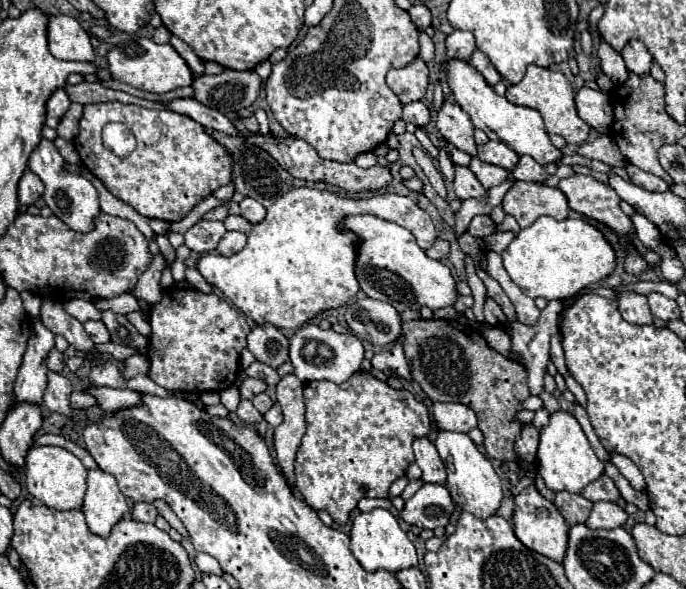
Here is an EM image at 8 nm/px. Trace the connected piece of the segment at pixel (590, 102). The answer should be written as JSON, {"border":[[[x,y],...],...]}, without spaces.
{"border":[[[582,87],[576,93],[576,109],[582,121],[586,121],[598,133],[608,133],[614,123],[614,111],[610,97],[598,89]]]}

